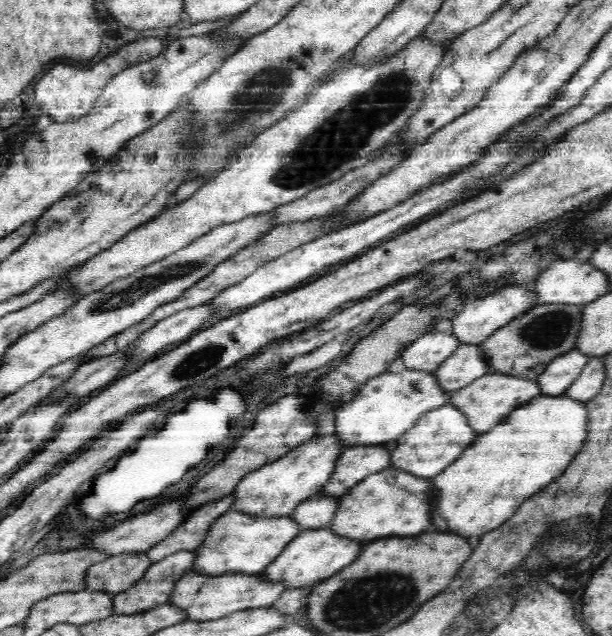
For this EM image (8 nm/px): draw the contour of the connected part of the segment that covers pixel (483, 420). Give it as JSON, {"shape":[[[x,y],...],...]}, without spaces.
{"shape":[[[490,372],[482,378],[474,379],[472,384],[468,384],[468,387],[454,392],[450,403],[466,417],[470,429],[480,434],[480,432],[488,432],[488,428],[494,428],[496,424],[500,424],[500,421],[504,420],[504,416],[518,406],[526,404],[531,398],[540,395],[540,387],[536,380],[516,379],[509,375]]]}

